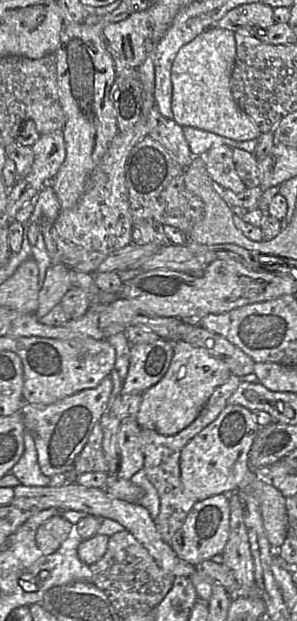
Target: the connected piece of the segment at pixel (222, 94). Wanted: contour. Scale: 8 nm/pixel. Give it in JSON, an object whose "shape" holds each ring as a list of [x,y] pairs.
{"shape":[[[209,28],[180,48],[171,67],[174,121],[182,127],[195,127],[237,141],[249,141],[261,135],[233,98],[231,75],[235,59],[235,32],[224,28]]]}

